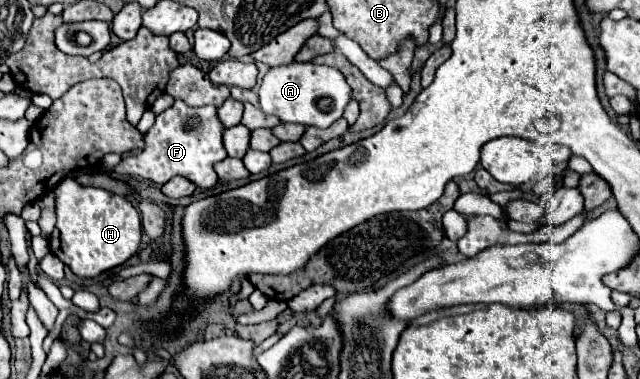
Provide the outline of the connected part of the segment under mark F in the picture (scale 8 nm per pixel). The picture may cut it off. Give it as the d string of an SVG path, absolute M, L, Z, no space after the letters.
M175 100L171 108L167 108L157 116L157 122L145 134L143 154L123 158L115 166L115 172L139 176L155 184L165 184L173 176L185 176L199 188L211 188L217 182L213 164L227 156L221 142L221 132L223 132L223 126L219 124L215 106L191 108L183 100Z

